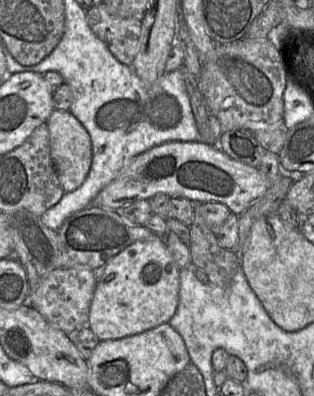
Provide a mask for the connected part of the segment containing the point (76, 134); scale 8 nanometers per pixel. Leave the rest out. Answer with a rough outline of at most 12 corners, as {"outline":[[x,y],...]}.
{"outline":[[70,112],[46,121],[50,153],[65,192],[85,180],[91,139]]}

